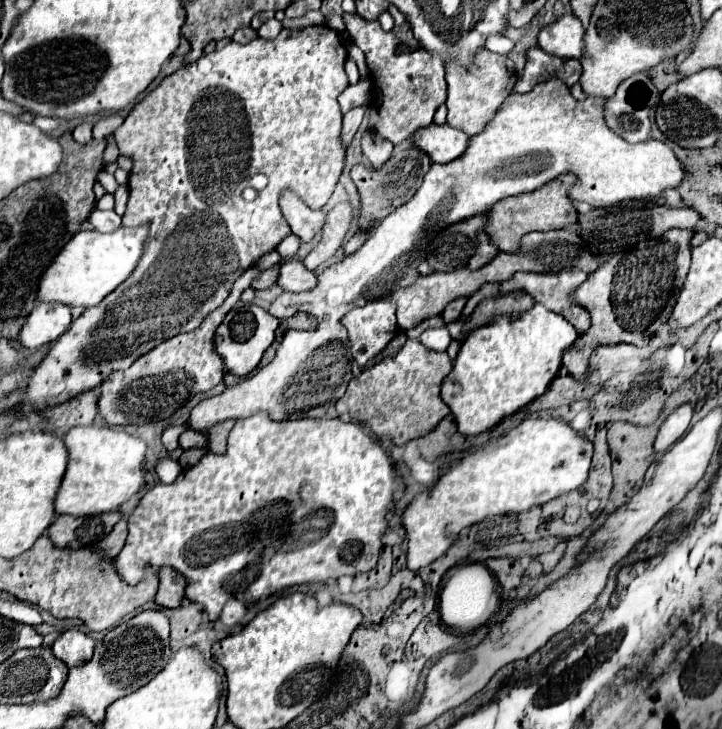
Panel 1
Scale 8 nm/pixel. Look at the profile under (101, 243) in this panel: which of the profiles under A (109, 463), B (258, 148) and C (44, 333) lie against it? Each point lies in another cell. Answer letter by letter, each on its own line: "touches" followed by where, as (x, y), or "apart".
A: apart
B: touches (135, 267)
C: touches (56, 301)

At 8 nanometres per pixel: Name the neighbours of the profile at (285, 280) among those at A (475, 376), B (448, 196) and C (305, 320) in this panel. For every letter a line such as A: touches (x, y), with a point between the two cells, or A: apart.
A: apart
B: touches (306, 290)
C: apart

